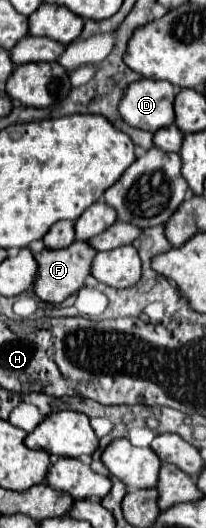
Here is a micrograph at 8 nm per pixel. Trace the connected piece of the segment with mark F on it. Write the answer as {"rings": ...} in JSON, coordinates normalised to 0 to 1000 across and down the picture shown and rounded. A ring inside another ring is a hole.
{"rings":[[[350,458],[330,470],[301,473],[233,473],[214,470],[204,477],[165,481],[165,492],[184,496],[184,523],[165,530],[155,553],[243,576],[291,576],[320,561],[379,553],[408,542],[408,527],[437,519],[437,496],[456,489],[466,473],[437,473],[417,458]]]}

